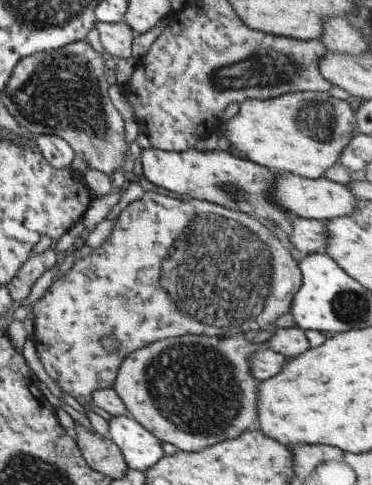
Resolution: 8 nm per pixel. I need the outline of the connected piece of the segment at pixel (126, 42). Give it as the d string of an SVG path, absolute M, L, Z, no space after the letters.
M96 21L95 27L104 52L115 58L130 57L130 44L132 44L134 32L126 23L123 21L117 23Z

